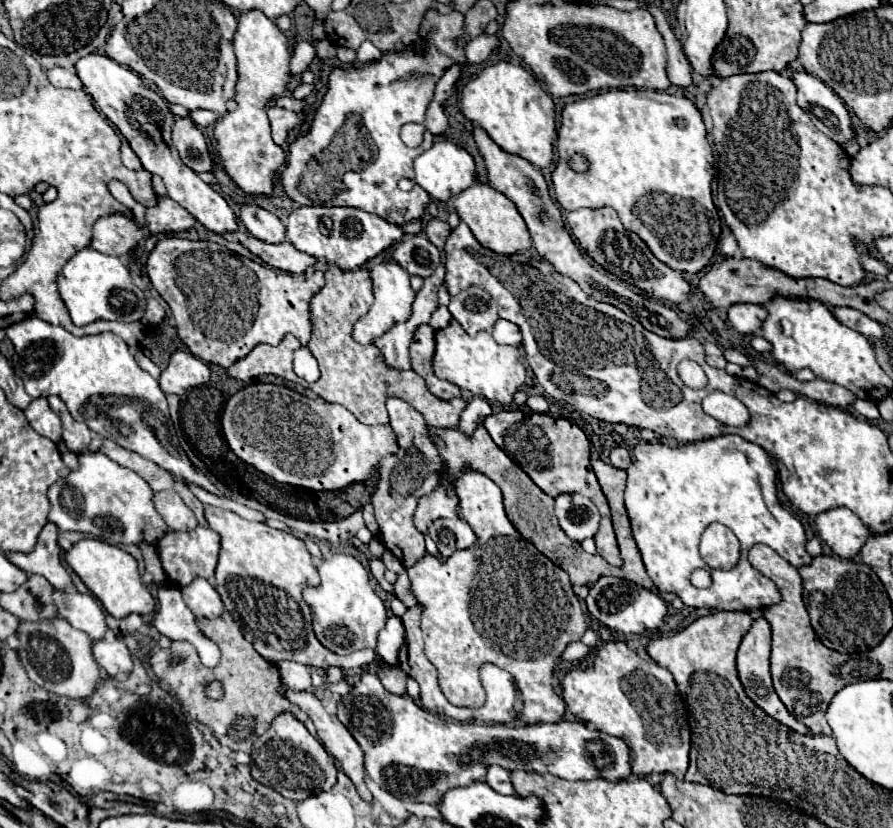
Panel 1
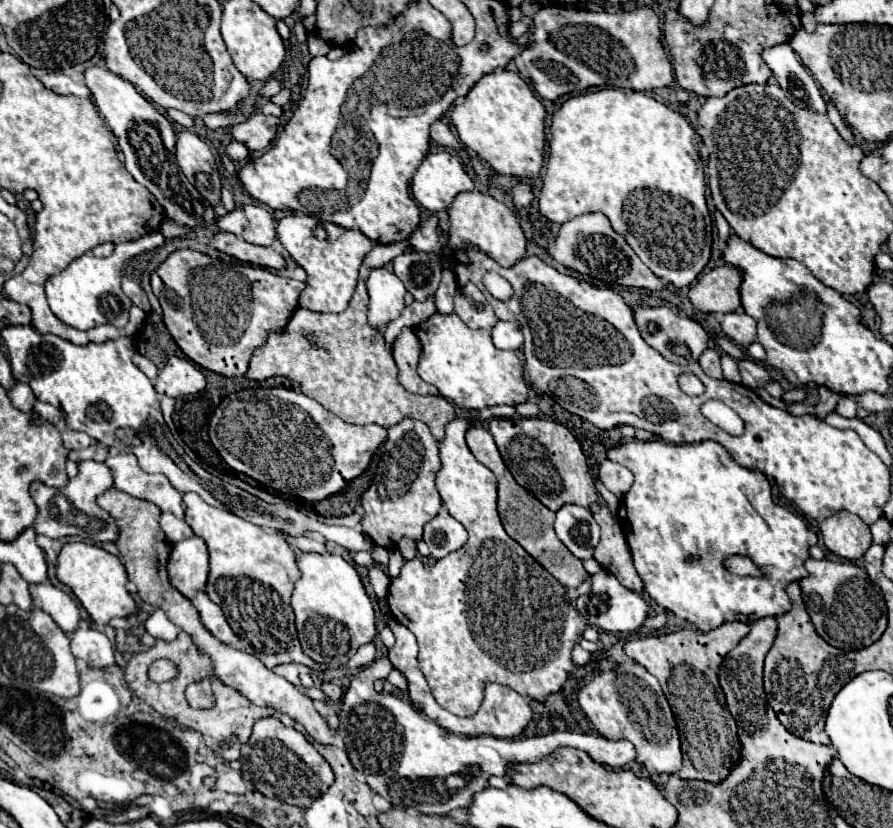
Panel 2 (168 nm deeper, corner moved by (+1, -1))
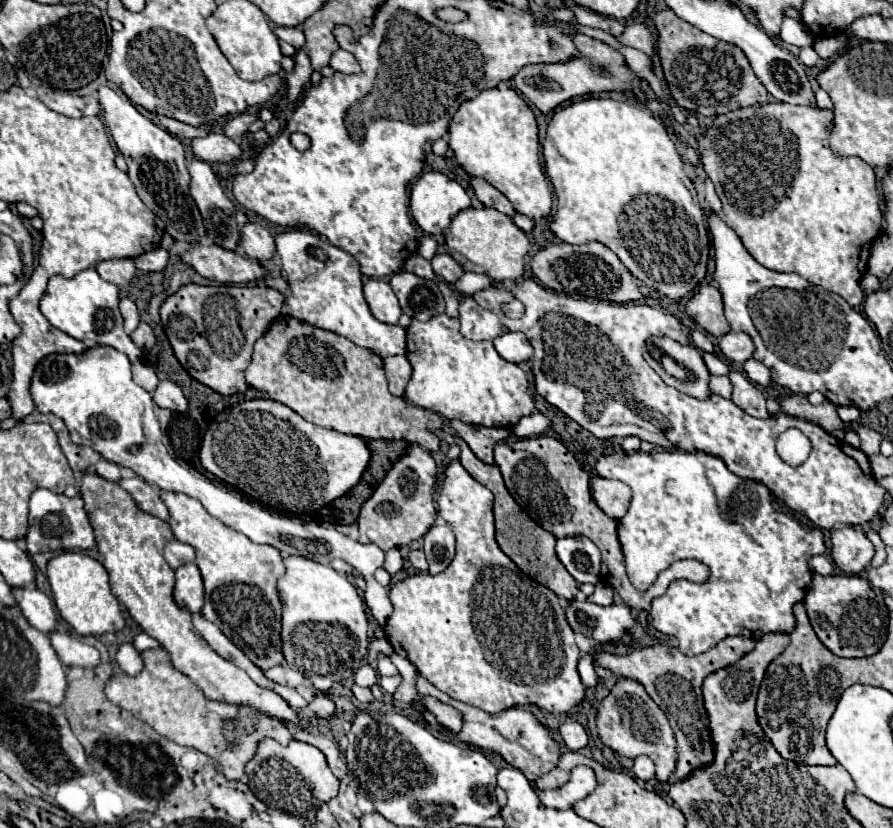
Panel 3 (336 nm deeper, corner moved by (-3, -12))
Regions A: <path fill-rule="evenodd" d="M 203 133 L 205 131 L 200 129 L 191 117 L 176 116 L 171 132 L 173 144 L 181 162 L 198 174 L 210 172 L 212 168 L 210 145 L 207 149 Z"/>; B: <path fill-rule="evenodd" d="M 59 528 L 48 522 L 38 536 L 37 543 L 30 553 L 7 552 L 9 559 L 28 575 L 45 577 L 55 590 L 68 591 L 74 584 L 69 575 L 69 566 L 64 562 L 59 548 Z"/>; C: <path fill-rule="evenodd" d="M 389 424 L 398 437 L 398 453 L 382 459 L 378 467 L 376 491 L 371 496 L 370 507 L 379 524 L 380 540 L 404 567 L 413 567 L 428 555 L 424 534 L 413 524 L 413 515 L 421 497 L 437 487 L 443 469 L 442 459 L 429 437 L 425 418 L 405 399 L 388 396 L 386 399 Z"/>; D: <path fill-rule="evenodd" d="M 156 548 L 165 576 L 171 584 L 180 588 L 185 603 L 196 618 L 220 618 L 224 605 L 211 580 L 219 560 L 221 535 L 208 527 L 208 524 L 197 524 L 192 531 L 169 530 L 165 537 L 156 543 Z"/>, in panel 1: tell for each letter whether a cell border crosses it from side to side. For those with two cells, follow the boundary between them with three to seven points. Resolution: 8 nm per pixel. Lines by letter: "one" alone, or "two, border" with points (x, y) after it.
A: one
B: one
C: one
D: two, border (210, 581), (197, 576), (191, 582), (179, 587)

